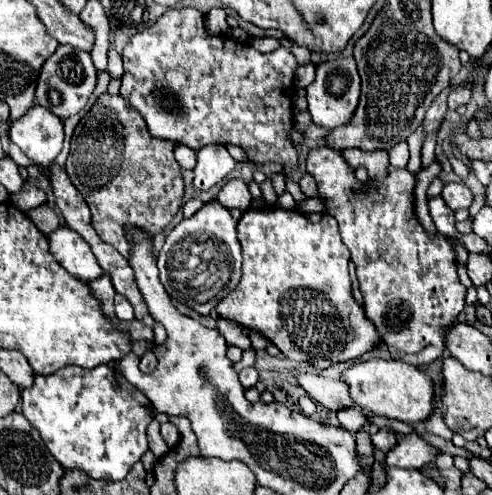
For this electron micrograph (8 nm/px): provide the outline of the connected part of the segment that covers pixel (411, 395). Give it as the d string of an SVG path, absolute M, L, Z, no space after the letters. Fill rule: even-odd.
M374 358L346 370L342 374L342 380L350 384L350 396L354 404L362 406L364 410L376 416L400 420L406 424L416 424L416 422L424 422L432 414L434 382L428 374L424 374L420 368L412 364L404 364L400 360Z

